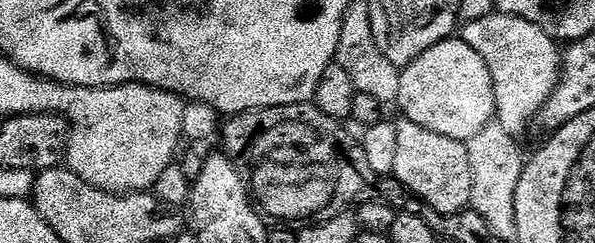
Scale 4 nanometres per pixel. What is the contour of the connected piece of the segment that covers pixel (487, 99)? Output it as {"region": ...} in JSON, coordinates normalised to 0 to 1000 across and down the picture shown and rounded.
{"region":[[[776,152],[743,160],[676,280],[669,420],[689,502],[780,580],[797,576],[835,473],[822,267]]]}

